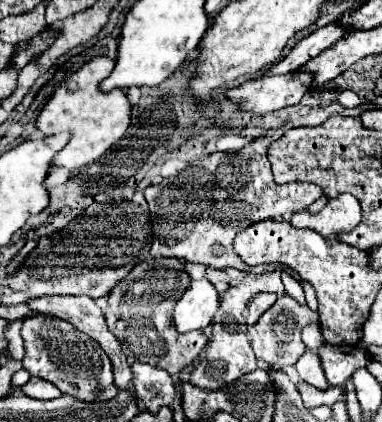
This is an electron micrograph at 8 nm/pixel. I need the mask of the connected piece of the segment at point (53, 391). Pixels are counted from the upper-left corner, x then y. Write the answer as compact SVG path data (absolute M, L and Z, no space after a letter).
M32 376L30 381L22 387L24 393L32 399L56 399L60 397L60 389L56 389L56 385L52 385L50 381L44 381L44 379Z

